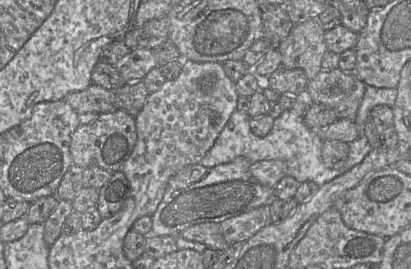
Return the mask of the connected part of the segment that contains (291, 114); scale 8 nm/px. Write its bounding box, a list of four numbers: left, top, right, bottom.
[200,89,373,186]

